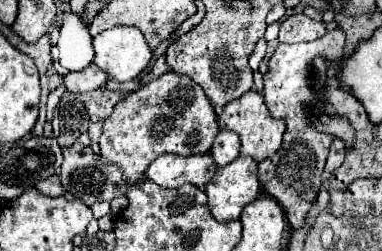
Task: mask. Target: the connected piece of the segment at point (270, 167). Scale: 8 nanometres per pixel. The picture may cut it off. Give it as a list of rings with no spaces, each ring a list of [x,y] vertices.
[[[334,29],[322,35],[320,39],[308,43],[298,45],[280,43],[268,61],[268,71],[264,73],[264,91],[262,91],[264,101],[274,119],[286,121],[286,133],[282,147],[276,151],[276,155],[264,159],[258,165],[258,179],[262,187],[270,193],[270,197],[276,199],[276,203],[284,209],[292,229],[300,229],[304,225],[304,217],[322,187],[324,159],[328,157],[328,147],[334,139],[332,135],[318,133],[316,129],[310,127],[310,105],[316,99],[310,87],[312,61],[318,55],[322,55],[328,61],[338,61],[342,57],[344,41],[346,37],[342,29]]]

